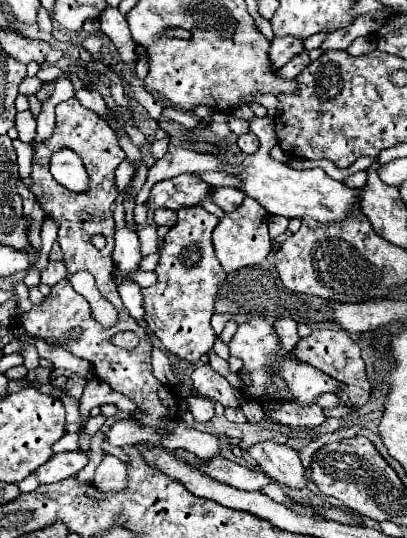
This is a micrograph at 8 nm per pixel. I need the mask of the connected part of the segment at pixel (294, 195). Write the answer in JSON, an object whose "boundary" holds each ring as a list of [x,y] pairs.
{"boundary":[[[255,117],[253,121],[249,121],[249,127],[259,137],[259,149],[253,155],[231,153],[201,139],[191,141],[189,147],[195,153],[209,153],[209,155],[225,159],[219,165],[219,171],[239,179],[241,185],[237,189],[243,191],[247,197],[255,199],[263,209],[267,209],[269,215],[281,215],[285,219],[301,219],[307,215],[307,217],[313,217],[315,221],[343,221],[349,215],[351,205],[359,203],[359,189],[349,189],[343,183],[333,181],[323,169],[297,171],[293,167],[287,167],[285,163],[271,159],[269,151],[275,141],[271,117],[263,117],[263,119]]]}

